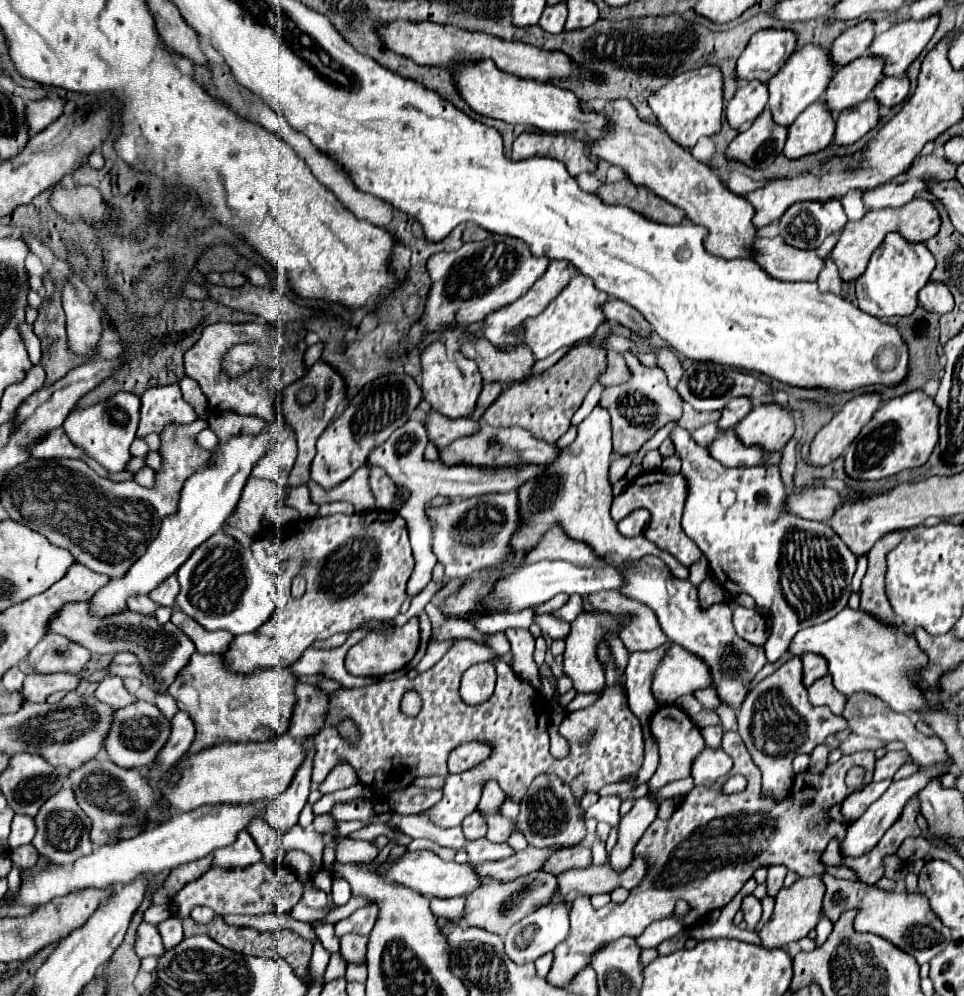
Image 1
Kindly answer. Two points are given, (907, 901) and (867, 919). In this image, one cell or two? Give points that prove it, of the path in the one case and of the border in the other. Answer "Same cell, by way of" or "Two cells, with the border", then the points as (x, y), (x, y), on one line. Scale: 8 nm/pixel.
Same cell, by way of (887, 908)

